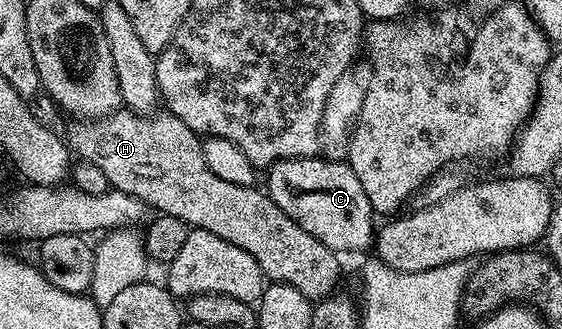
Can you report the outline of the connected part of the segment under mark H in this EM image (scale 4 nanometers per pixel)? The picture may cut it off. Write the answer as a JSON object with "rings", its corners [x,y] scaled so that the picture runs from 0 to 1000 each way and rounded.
{"rings":[[[235,337],[196,343],[171,374],[139,377],[144,383],[137,404],[119,416],[119,429],[142,486],[169,495],[176,520],[190,532],[199,571],[247,605],[281,650],[326,666],[345,696],[367,696],[375,702],[375,714],[390,714],[390,726],[404,726],[404,739],[418,751],[432,751],[432,763],[440,763],[440,775],[461,799],[464,830],[480,857],[525,872],[525,884],[557,921],[587,900],[601,875],[600,851],[607,842],[601,772],[568,739],[560,714],[539,702],[525,666],[496,641],[477,584],[464,578],[463,587],[450,562],[420,562],[404,556],[404,544],[390,544],[390,532],[372,517],[365,474],[358,468],[361,429],[352,404],[333,386],[333,374],[326,374],[326,362],[310,343],[286,340],[278,350],[246,350]]]}

